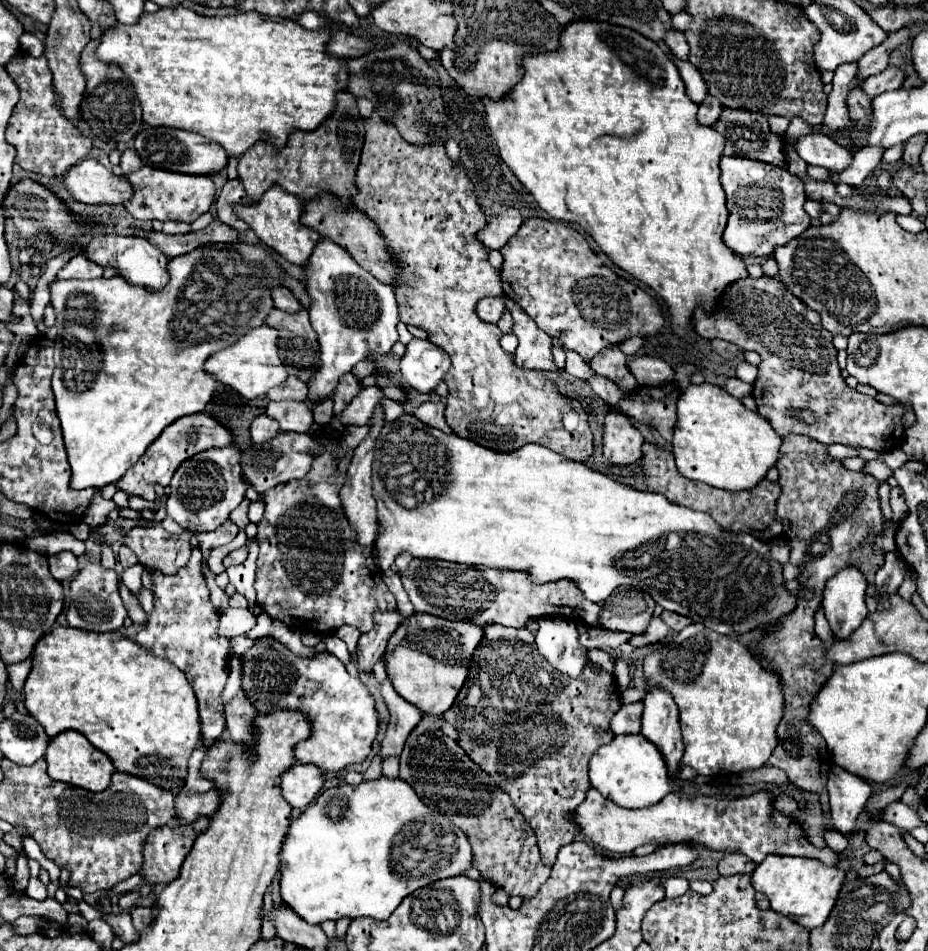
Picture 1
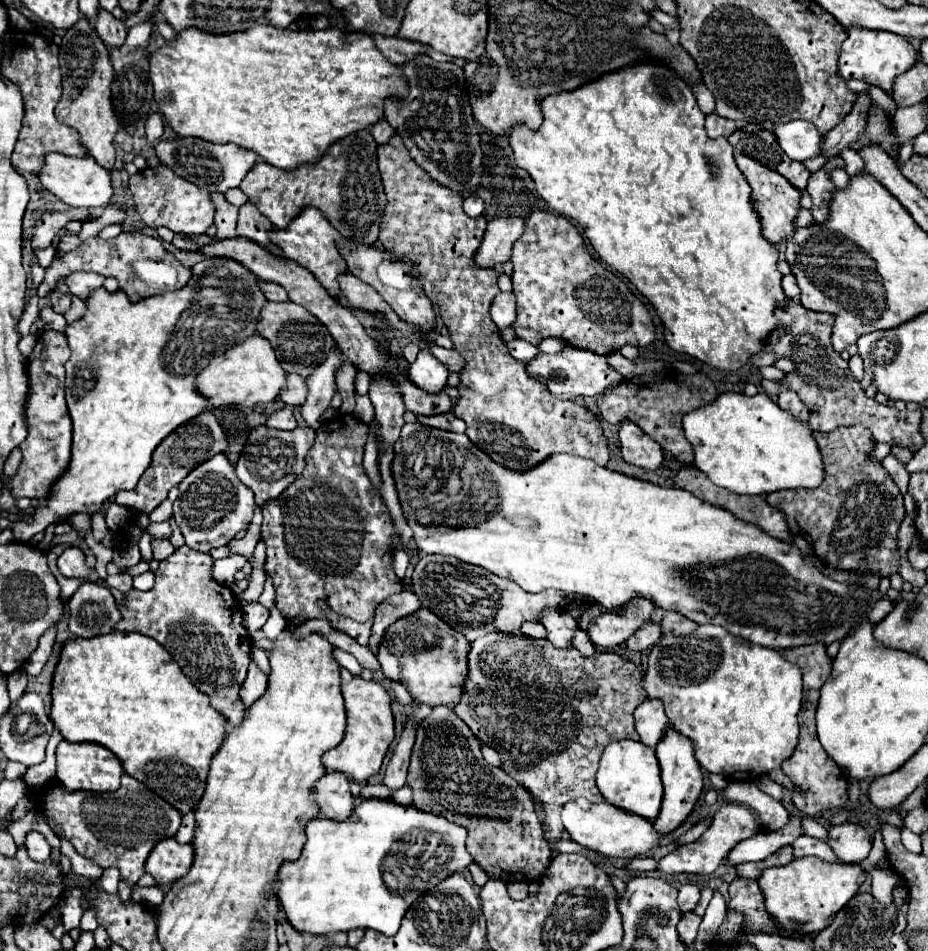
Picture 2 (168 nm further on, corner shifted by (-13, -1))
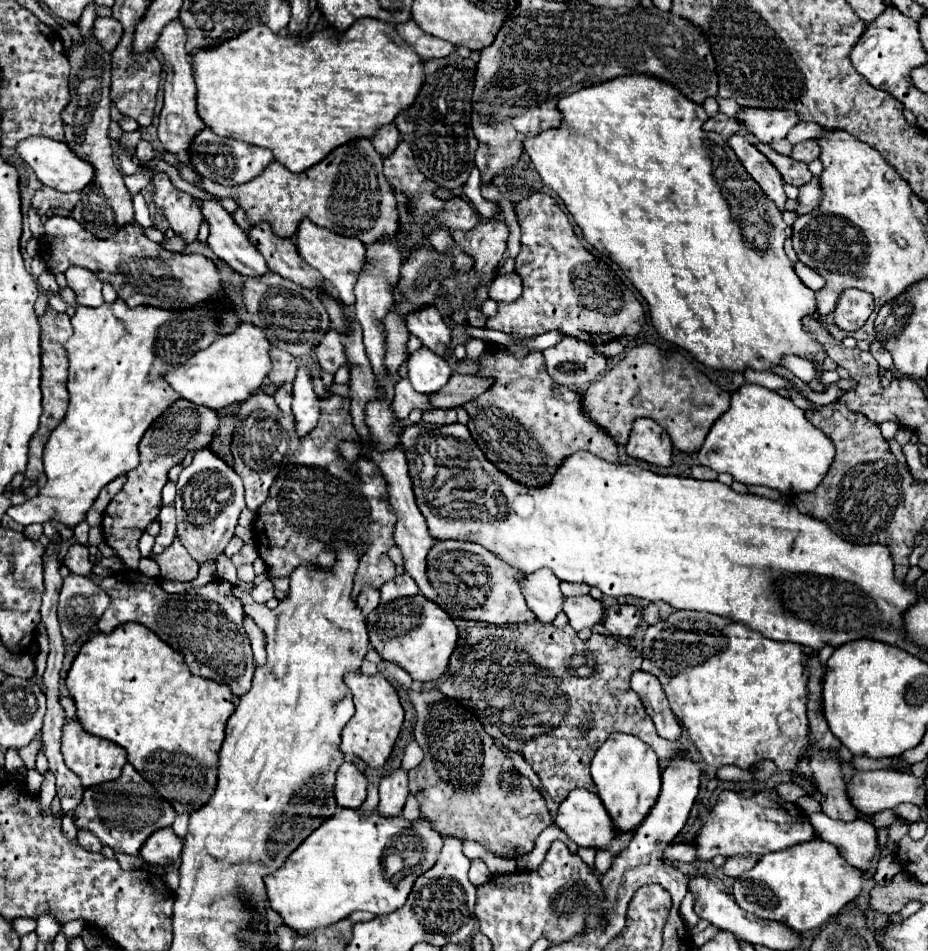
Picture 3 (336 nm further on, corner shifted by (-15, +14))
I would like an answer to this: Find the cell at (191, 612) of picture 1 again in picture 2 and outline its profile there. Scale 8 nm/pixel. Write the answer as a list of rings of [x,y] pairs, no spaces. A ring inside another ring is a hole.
[[[186,545],[176,549],[156,569],[156,583],[150,591],[132,589],[118,605],[122,621],[114,631],[134,631],[156,639],[180,665],[186,677],[206,695],[216,711],[236,727],[242,723],[246,707],[238,695],[250,663],[250,637],[242,627],[242,611],[234,593],[212,577],[212,557],[190,551]]]

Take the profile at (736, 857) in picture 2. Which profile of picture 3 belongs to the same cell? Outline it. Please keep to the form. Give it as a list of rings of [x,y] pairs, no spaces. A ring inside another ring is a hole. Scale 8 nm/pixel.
[[[814,812],[808,820],[816,836],[834,844],[848,864],[858,870],[868,870],[876,852],[876,828],[868,820],[830,820],[824,812]]]

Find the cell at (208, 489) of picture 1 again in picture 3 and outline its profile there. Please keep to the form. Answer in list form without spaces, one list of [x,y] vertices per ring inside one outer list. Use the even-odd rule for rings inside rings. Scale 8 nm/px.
[[[202,448],[194,454],[192,464],[186,466],[178,476],[174,506],[178,516],[178,534],[184,548],[198,564],[216,562],[216,556],[234,536],[240,512],[246,508],[244,484],[234,468],[230,468],[216,452]]]

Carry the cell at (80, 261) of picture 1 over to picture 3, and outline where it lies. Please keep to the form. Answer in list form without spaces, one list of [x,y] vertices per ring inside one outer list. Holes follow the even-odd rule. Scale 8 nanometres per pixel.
[[[68,268],[66,272],[68,286],[78,294],[78,304],[82,306],[102,306],[102,280],[94,274],[88,272],[88,268]]]

